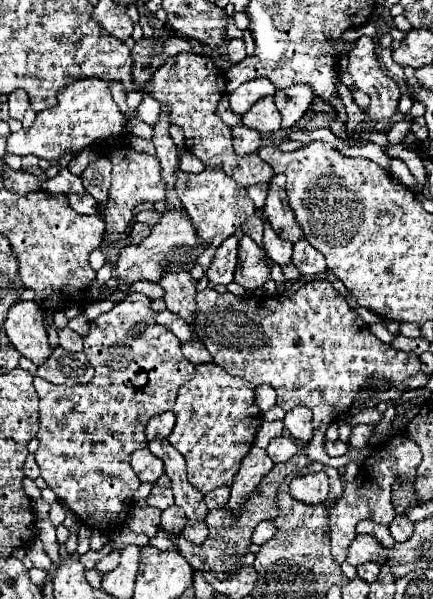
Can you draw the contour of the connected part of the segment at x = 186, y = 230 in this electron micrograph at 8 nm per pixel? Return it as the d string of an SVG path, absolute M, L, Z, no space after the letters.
M165 211L161 221L151 227L151 232L147 239L143 239L139 245L129 243L117 263L115 263L115 279L123 281L123 283L135 283L135 281L151 281L151 283L159 283L161 273L165 271L191 271L195 265L197 255L203 251L205 247L197 245L197 233L193 229L193 223L187 215L187 211Z

